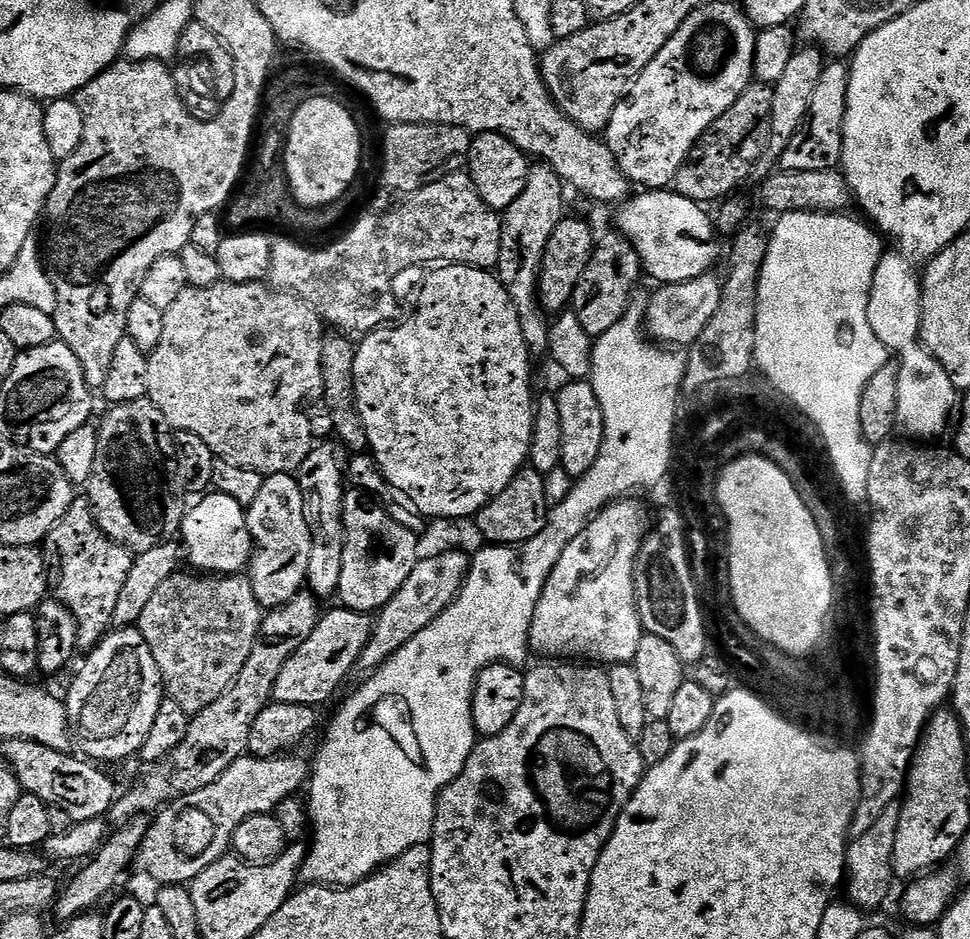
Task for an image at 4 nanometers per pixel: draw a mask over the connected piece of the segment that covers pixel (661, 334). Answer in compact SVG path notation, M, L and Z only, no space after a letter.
M709 274L690 282L666 284L657 289L652 301L646 304L647 335L660 346L690 346L700 337L702 330L706 330L706 322L714 318L714 310L718 310L718 298L722 296L721 277Z

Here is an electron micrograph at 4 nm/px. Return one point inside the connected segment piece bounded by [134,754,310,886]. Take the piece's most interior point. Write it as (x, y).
(194, 831)

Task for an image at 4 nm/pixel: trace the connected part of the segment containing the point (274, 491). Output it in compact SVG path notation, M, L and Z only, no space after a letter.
M274 474L264 477L258 498L247 505L248 529L252 535L254 551L250 561L250 579L254 598L265 610L281 608L286 602L301 595L307 585L306 569L310 566L312 535L306 526L300 481L292 474Z

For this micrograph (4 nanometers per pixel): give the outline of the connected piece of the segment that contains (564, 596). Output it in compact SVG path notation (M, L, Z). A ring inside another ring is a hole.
M636 498L616 500L606 505L596 517L562 550L558 566L550 574L538 606L534 610L532 629L528 635L528 646L540 658L552 662L591 662L596 666L631 664L634 654L638 654L638 642L646 635L640 625L640 615L636 609L634 590L634 570L636 559L645 536L650 531L650 520Z

